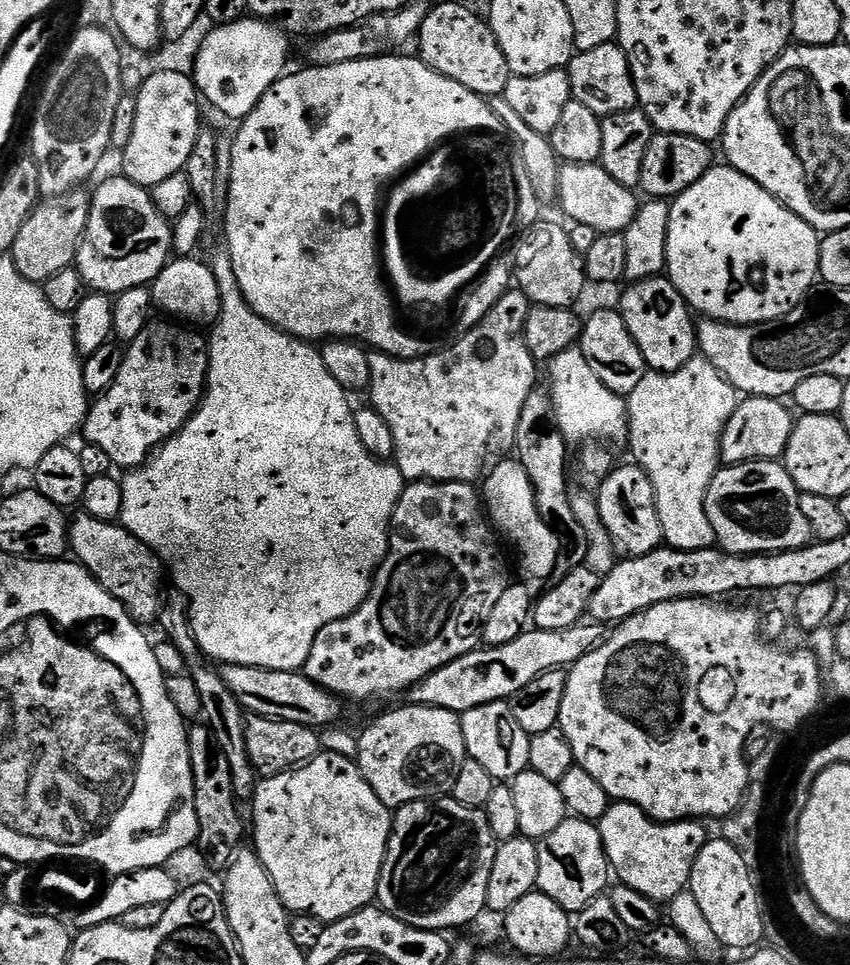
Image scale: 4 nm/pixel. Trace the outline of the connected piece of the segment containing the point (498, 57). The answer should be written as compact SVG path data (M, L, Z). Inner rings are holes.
M440 4L429 7L418 33L420 40L419 59L438 74L466 86L474 94L491 98L502 96L513 76L494 38L494 30L483 15L475 16L464 4Z

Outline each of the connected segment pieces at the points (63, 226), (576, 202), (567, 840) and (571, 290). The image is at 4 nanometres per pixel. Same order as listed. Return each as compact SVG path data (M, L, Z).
M84 190L54 196L36 205L30 218L26 218L26 226L22 226L10 253L22 278L42 286L52 275L58 274L58 270L75 265L80 243L86 234L91 205L92 197Z
M564 164L560 170L560 191L558 205L569 216L572 224L594 226L598 234L618 232L623 234L634 222L638 209L637 193L631 188L622 186L622 182L614 182L610 174L595 164Z
M566 819L562 822L562 826L558 826L558 830L553 830L551 834L546 834L546 838L539 840L536 849L538 850L538 882L536 888L542 894L554 898L554 902L558 902L558 906L565 908L568 913L575 914L582 911L591 900L598 898L609 887L610 865L608 855L604 853L604 843L600 837L599 827L593 821Z
M539 222L529 227L524 234L516 248L516 268L514 264L514 280L519 291L525 292L533 305L572 308L575 300L584 292L586 277L584 257L574 250L568 237L568 228Z

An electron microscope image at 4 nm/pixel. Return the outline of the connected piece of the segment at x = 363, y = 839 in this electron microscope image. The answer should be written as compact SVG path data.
M321 751L320 755L315 756L311 762L301 764L299 768L293 768L291 772L263 777L257 783L250 797L250 803L252 803L252 824L250 820L250 828L251 831L252 828L256 831L254 851L258 854L262 866L266 866L270 878L274 882L274 890L278 890L278 898L282 898L282 902L287 906L289 913L297 914L296 912L301 912L304 916L313 916L314 919L320 920L319 922L331 922L341 920L358 910L369 907L376 900L380 871L388 853L388 839L392 833L393 813L384 805L382 798L378 798L378 794L374 794L374 790L370 790L370 782L366 782L366 778L362 778L360 767L356 765L353 757Z

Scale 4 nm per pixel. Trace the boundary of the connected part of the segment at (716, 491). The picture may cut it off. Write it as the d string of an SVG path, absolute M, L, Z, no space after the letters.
M751 460L721 467L705 494L705 512L716 531L715 543L739 556L806 547L813 535L810 522L802 515L800 494L783 463Z

